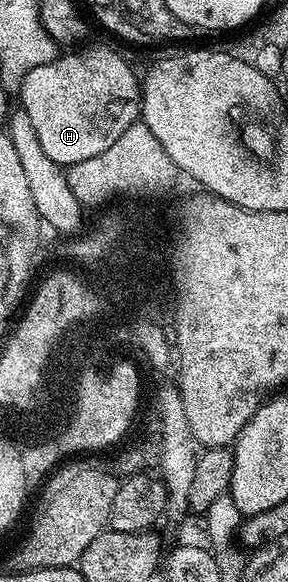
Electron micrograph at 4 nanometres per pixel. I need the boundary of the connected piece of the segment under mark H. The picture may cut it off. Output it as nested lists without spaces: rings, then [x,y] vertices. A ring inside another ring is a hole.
[[[78,47],[46,65],[36,66],[22,82],[19,95],[20,107],[24,108],[35,128],[43,152],[57,164],[68,166],[78,164],[95,154],[103,154],[123,130],[127,130],[138,119],[141,111],[141,84],[133,68],[113,48]]]

